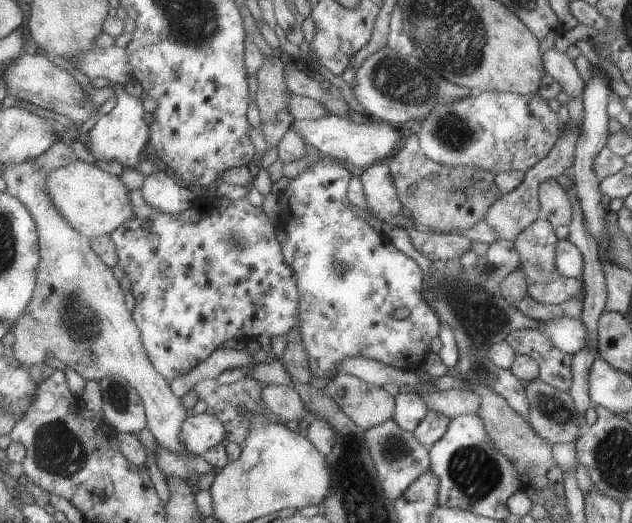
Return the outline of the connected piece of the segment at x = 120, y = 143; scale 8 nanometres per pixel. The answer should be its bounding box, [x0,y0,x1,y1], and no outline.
[84,85,150,169]

